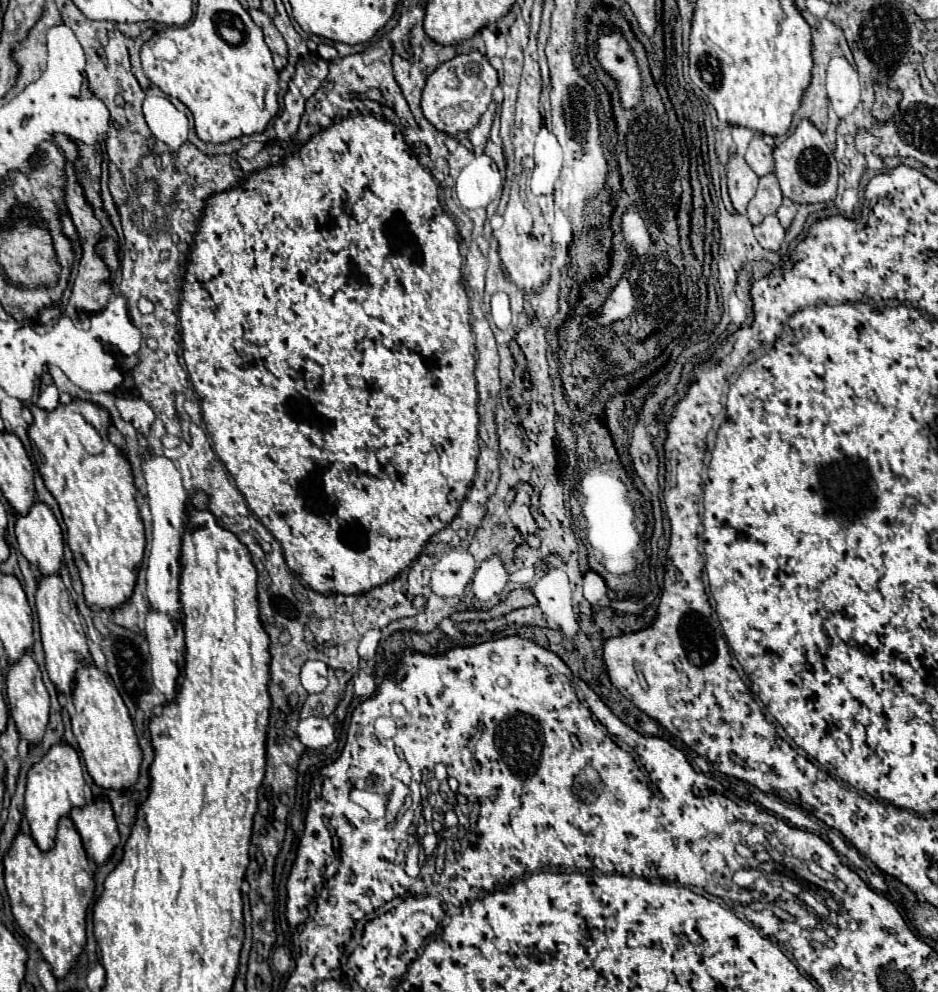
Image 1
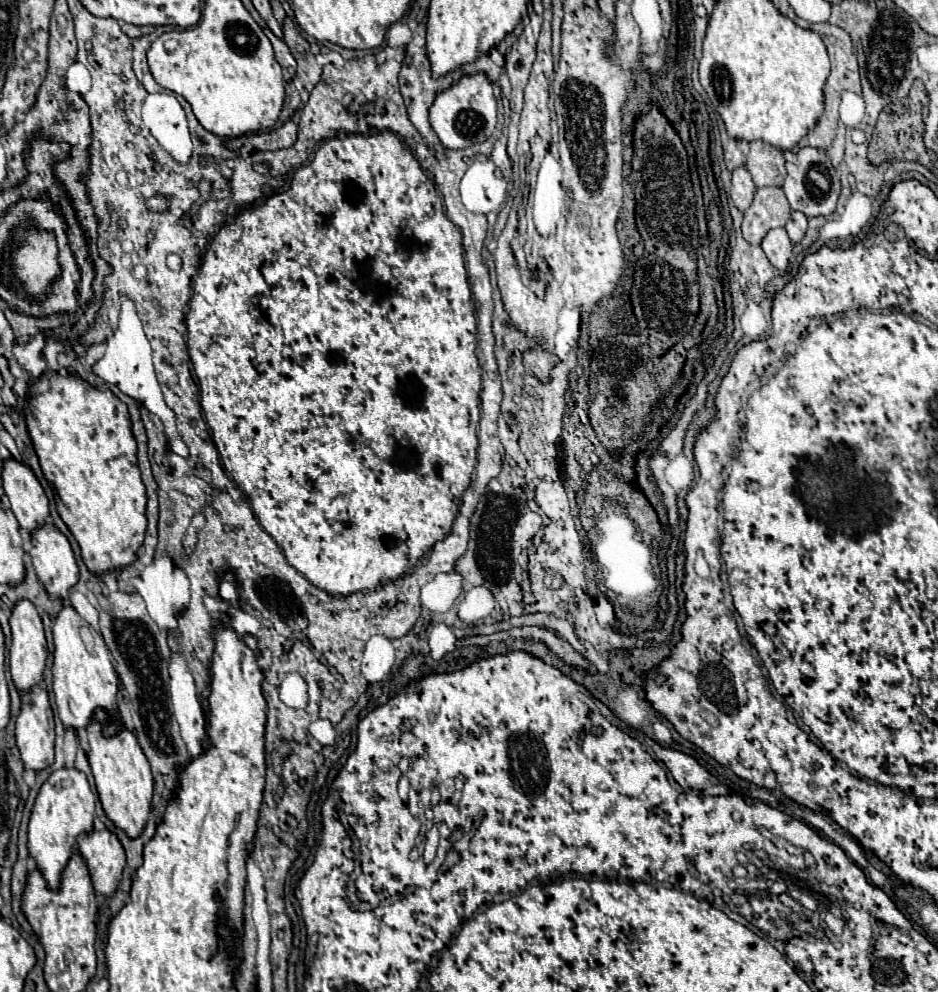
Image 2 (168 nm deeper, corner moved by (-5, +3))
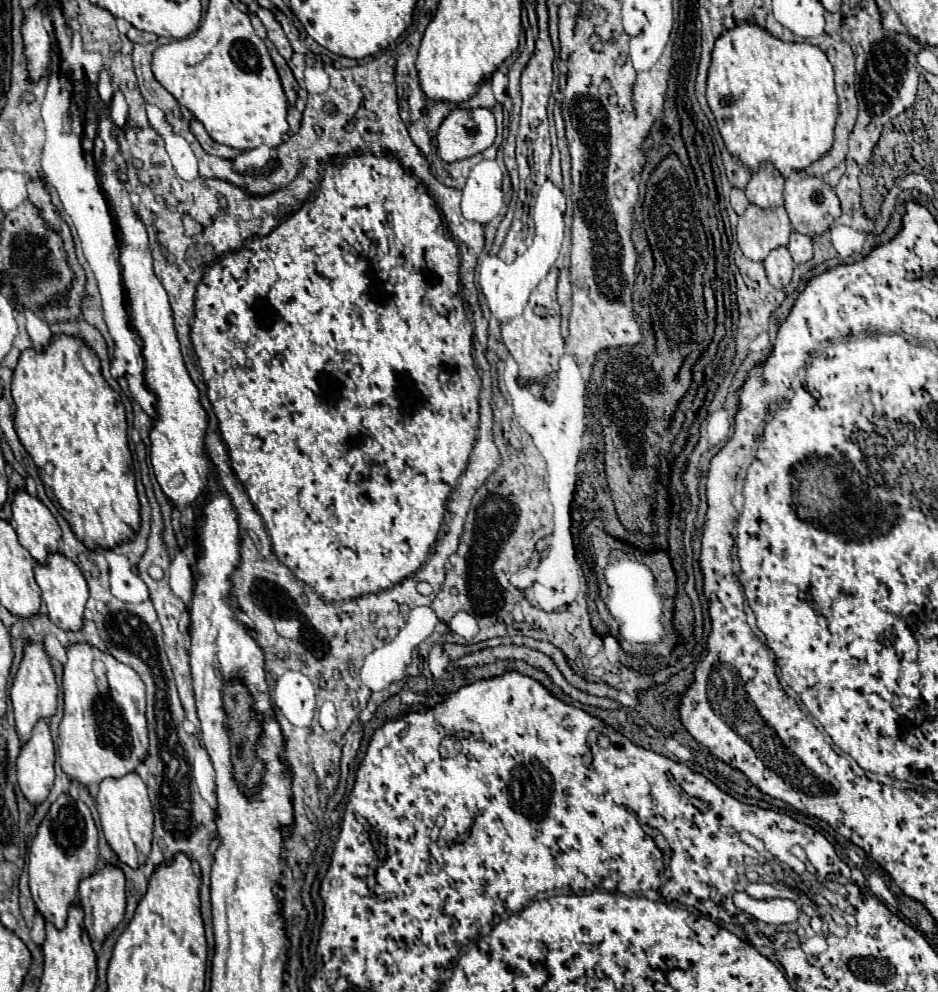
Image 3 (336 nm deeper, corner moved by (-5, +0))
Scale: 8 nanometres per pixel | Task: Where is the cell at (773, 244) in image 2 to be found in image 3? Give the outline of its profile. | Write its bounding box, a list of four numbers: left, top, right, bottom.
[764,247,794,289]

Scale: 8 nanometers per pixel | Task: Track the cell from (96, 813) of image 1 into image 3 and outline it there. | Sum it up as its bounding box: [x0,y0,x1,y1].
[80,865,126,945]

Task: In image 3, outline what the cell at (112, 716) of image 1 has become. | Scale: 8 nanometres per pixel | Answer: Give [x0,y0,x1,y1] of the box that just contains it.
[96,773,154,869]

